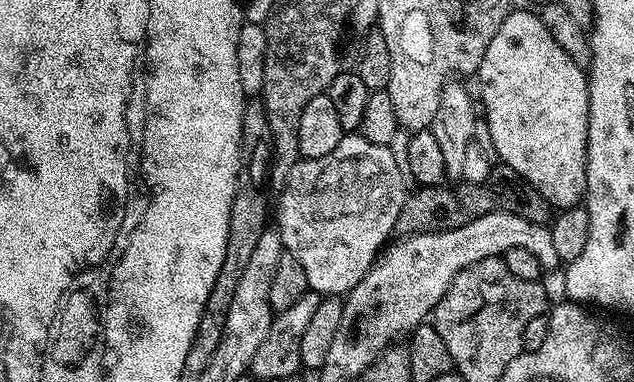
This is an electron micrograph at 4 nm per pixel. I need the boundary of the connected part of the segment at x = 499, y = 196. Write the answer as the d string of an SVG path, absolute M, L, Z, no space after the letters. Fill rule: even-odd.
M497 165L489 172L487 183L466 183L449 185L445 187L418 186L417 191L410 190L405 196L405 204L401 206L401 212L397 218L395 228L398 236L423 235L425 233L439 233L447 229L459 229L459 225L467 225L475 221L475 217L483 217L483 213L492 211L510 211L521 215L532 223L548 224L551 219L551 205L538 191L515 169L504 165ZM461 186L461 187L457 187Z

